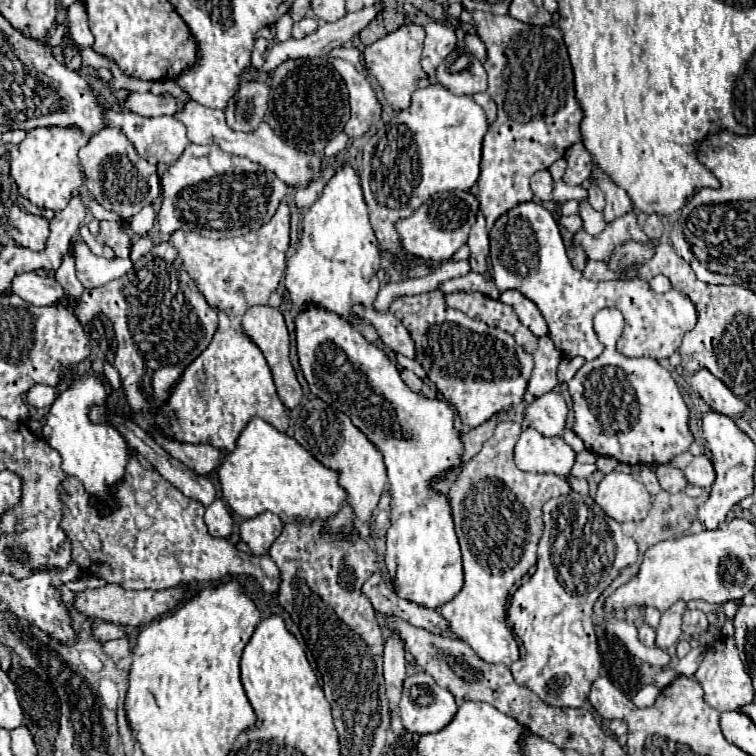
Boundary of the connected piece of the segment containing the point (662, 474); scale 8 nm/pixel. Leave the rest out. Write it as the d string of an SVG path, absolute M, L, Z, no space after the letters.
M658 466L658 482L662 486L662 490L676 494L680 490L686 488L686 478L682 474L682 470L678 468L670 468L670 466Z

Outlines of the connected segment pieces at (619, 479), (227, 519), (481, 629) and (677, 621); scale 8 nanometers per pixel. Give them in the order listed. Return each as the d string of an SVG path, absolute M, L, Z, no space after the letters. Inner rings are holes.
M610 472L598 484L596 504L616 522L640 522L646 518L652 496L646 486L624 472Z
M216 498L208 508L206 508L206 514L204 514L204 522L208 526L208 532L212 536L218 536L218 538L226 538L230 532L232 532L232 514L226 506L226 502L222 502L220 498Z
M502 420L478 456L466 462L448 492L456 536L462 548L464 588L440 608L456 638L472 646L482 660L506 666L520 658L518 644L506 626L508 592L536 564L536 546L544 526L542 504L558 494L570 492L568 482L556 474L526 474L516 468L514 444L520 432L518 422Z
M676 602L670 610L666 610L662 614L662 620L660 620L660 626L656 628L656 646L666 650L668 646L676 644L682 630L680 630L680 624L682 624L682 614L686 610L686 604L684 602Z

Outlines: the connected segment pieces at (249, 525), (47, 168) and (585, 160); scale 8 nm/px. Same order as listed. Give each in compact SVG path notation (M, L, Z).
M264 512L256 518L242 522L240 538L242 538L242 542L246 542L246 546L250 548L250 552L254 556L262 556L264 552L270 550L272 542L278 538L282 528L284 528L284 524L276 514Z
M34 128L28 132L24 142L12 146L10 150L10 176L14 178L20 196L30 200L30 204L40 208L50 208L54 212L62 210L72 192L82 186L84 174L78 162L78 150L86 146L88 138L74 128Z
M572 144L566 150L566 158L568 158L568 168L564 172L564 182L570 186L582 186L584 180L590 178L590 152L580 144Z

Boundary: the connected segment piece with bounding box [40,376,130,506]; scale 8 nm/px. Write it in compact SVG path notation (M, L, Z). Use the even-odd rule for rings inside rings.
M82 376L82 378L72 380L70 388L64 390L52 404L40 437L60 452L60 456L64 460L62 470L68 476L78 478L84 484L86 492L92 494L94 500L110 506L112 504L110 486L116 486L124 478L130 456L128 456L128 444L118 434L118 430L114 430L110 426L108 420L102 424L92 424L88 420L90 406L104 404L104 402L106 402L106 390L104 390L104 384L100 378Z

